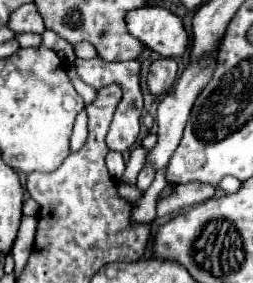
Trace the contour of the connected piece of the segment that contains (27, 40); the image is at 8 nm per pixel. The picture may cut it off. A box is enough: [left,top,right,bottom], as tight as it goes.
[17,33,41,47]

